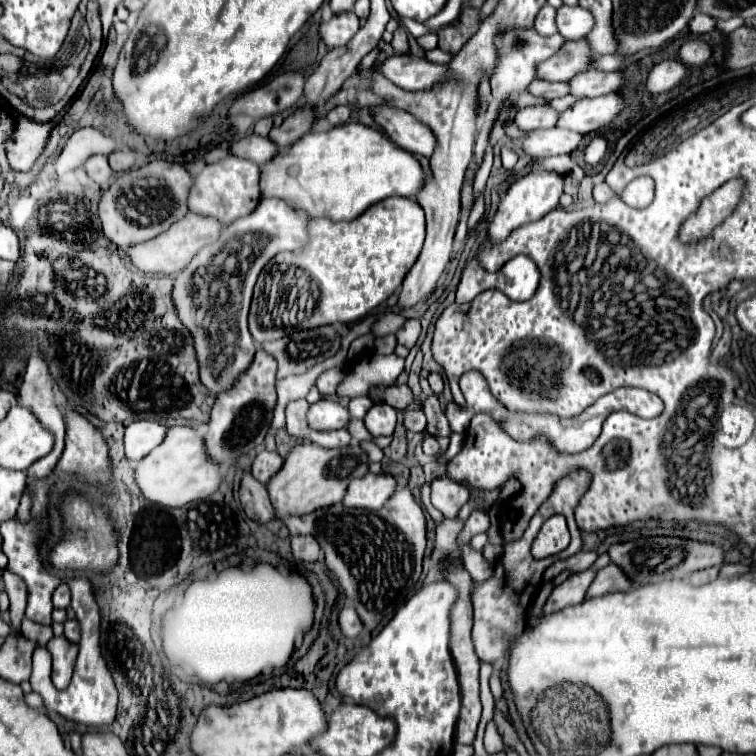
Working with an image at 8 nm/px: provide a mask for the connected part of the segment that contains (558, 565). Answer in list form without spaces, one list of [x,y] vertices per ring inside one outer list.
[[[578,552],[576,556],[570,556],[566,560],[558,560],[544,572],[544,582],[552,580],[554,576],[558,576],[564,570],[570,570],[570,572],[588,570],[588,564],[594,564],[594,560],[596,560],[596,552]]]

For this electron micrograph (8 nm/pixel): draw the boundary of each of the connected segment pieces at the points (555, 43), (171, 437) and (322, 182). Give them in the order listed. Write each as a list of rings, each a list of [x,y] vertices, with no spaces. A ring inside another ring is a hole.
[[[534,28],[530,30],[510,30],[506,34],[500,34],[496,38],[496,46],[498,46],[498,70],[492,74],[490,78],[490,86],[492,86],[492,98],[488,102],[488,110],[484,114],[484,120],[482,124],[478,126],[478,134],[476,134],[476,148],[474,148],[474,164],[476,164],[476,170],[482,166],[482,160],[484,160],[484,152],[488,148],[488,142],[490,142],[490,134],[494,130],[494,124],[498,122],[498,116],[502,112],[502,104],[506,100],[510,100],[512,96],[520,94],[522,90],[528,88],[528,84],[536,78],[534,76],[534,68],[538,62],[550,58],[552,54],[556,54],[568,40],[560,34],[554,34],[554,36],[540,36],[538,32],[534,32]]]
[[[172,426],[164,440],[140,462],[134,464],[136,484],[142,496],[154,504],[178,508],[192,500],[202,500],[214,494],[222,482],[224,466],[218,466],[208,460],[198,430],[188,426]]]
[[[342,124],[330,130],[312,130],[300,140],[296,140],[288,150],[278,152],[270,164],[260,170],[260,196],[262,198],[280,198],[290,208],[306,212],[308,216],[324,216],[334,222],[358,218],[370,204],[376,204],[390,196],[416,196],[424,184],[424,172],[420,162],[406,150],[398,148],[386,134],[380,130],[368,128],[364,124]]]

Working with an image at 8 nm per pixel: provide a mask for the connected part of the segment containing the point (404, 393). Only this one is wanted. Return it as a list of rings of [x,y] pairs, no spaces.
[[[406,384],[388,386],[388,388],[372,388],[370,398],[374,402],[386,402],[386,404],[394,406],[396,410],[408,410],[414,404],[414,394]]]

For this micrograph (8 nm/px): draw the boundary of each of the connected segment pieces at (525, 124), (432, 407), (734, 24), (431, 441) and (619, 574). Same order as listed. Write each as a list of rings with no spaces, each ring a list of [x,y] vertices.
[[[536,104],[518,110],[514,122],[520,130],[534,130],[534,128],[550,128],[556,124],[558,112],[548,104]]]
[[[431,395],[424,405],[426,418],[428,418],[427,430],[434,436],[450,436],[451,430],[446,416],[442,413],[438,396]]]
[[[730,18],[730,20],[720,20],[718,24],[716,24],[716,30],[720,32],[720,34],[730,34],[732,30],[736,30],[738,26],[742,26],[744,24],[744,20],[742,18]]]
[[[432,434],[424,436],[422,448],[424,448],[424,454],[428,454],[428,456],[434,456],[434,458],[440,456],[440,446],[438,446],[438,442],[436,442],[436,438]]]
[[[608,564],[596,572],[586,592],[586,600],[604,596],[604,594],[612,594],[612,592],[626,592],[628,586],[630,586],[630,580],[626,578],[626,574],[616,564]]]

